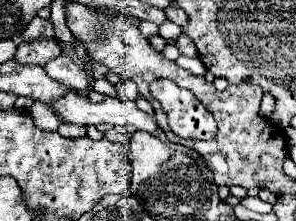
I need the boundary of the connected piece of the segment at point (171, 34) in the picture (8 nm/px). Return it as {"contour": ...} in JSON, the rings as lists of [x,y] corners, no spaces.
{"contour":[[[167,20],[161,28],[159,28],[159,36],[163,36],[165,40],[177,40],[179,38],[179,34],[181,34],[181,26],[177,26],[175,22],[171,22],[171,20]]]}

